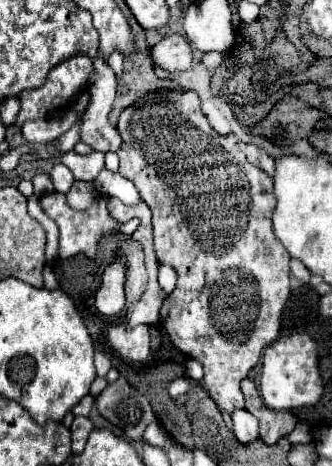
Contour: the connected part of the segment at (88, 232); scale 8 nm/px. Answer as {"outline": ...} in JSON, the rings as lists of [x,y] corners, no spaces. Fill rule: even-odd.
{"outline":[[[55,191],[55,193],[47,193],[47,195],[41,197],[41,207],[43,207],[43,211],[45,211],[45,213],[57,223],[57,227],[59,227],[58,255],[61,259],[69,259],[78,254],[91,255],[91,253],[95,253],[95,251],[97,251],[97,241],[99,241],[101,235],[107,233],[107,231],[109,231],[109,233],[121,231],[121,233],[131,235],[131,233],[137,229],[139,219],[131,219],[131,221],[127,221],[127,223],[119,223],[119,221],[115,221],[115,219],[111,217],[111,213],[109,213],[109,209],[107,209],[107,203],[109,203],[107,195],[97,195],[97,197],[93,199],[93,205],[91,205],[89,209],[77,211],[77,209],[73,209],[73,207],[67,203],[67,195],[65,195],[65,193]]]}

